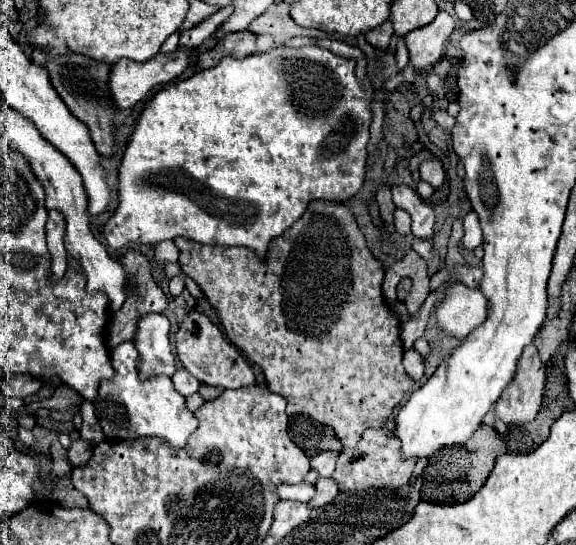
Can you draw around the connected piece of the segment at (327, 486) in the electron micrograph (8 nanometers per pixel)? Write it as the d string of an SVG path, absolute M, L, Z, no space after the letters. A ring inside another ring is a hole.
M319 478L315 486L317 486L317 494L315 498L309 500L309 506L325 506L339 494L339 486L335 486L333 478Z

